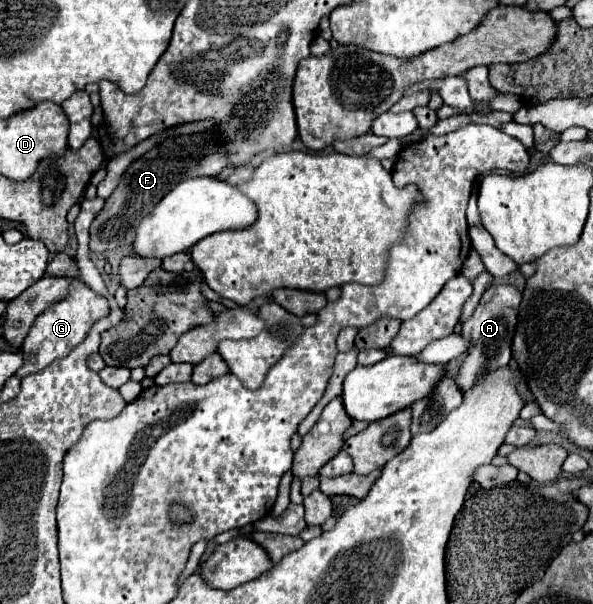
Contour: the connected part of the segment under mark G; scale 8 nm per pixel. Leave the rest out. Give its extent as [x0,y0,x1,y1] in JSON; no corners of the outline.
[17,277,109,377]

